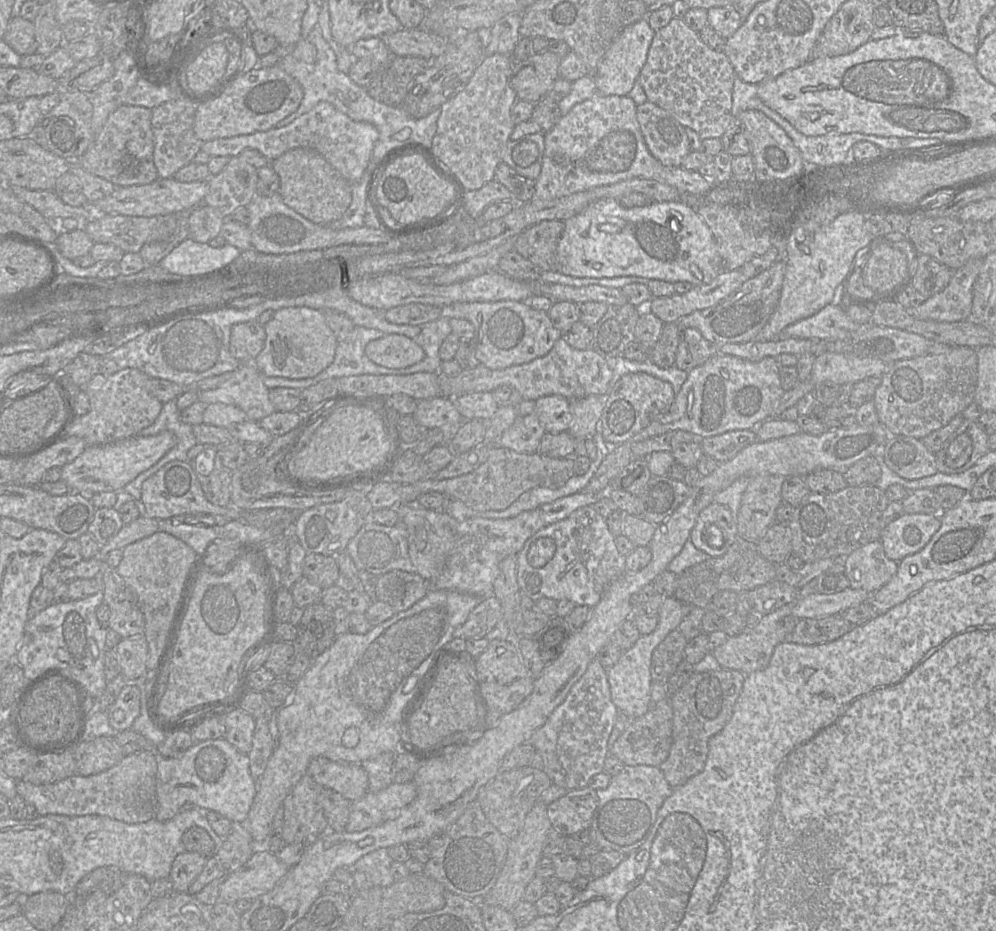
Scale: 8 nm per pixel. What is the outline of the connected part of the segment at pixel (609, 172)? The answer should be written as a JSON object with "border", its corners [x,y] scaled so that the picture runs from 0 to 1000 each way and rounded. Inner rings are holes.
{"border":[[[598,100],[580,111],[547,143],[547,162],[543,186],[537,197],[534,215],[554,215],[599,200],[616,198],[634,191],[656,192],[678,201],[684,209],[708,209],[716,201],[717,191],[708,191],[700,183],[665,177],[653,164],[639,126],[639,111],[631,103],[607,103]]]}

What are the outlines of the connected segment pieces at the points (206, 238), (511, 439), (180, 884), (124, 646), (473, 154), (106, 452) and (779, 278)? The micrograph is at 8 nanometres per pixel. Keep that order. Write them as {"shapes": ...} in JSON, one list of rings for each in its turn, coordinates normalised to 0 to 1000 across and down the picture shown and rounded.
{"shapes":[[[[200,220],[190,232],[190,255],[201,261],[209,261],[221,252],[225,234],[214,222]]],[[[537,445],[520,447],[512,460],[503,467],[499,478],[520,487],[535,488],[540,485],[547,465]]],[[[185,914],[174,924],[171,944],[176,958],[189,958],[193,947],[204,934],[208,921],[198,915]]],[[[145,681],[121,686],[115,695],[121,723],[128,733],[142,731],[148,723],[149,691]]],[[[514,59],[488,60],[464,98],[443,114],[433,161],[469,204],[480,204],[495,193],[504,162],[516,140],[513,117],[520,107],[511,91]]],[[[166,462],[155,468],[136,467],[102,478],[87,479],[74,495],[61,502],[61,516],[68,521],[70,530],[90,533],[97,528],[117,528],[154,501],[177,476],[176,466]]],[[[778,280],[770,290],[749,301],[742,309],[719,328],[699,333],[679,345],[683,354],[699,352],[718,372],[729,368],[748,368],[757,365],[777,335],[784,316],[789,284]]]]}

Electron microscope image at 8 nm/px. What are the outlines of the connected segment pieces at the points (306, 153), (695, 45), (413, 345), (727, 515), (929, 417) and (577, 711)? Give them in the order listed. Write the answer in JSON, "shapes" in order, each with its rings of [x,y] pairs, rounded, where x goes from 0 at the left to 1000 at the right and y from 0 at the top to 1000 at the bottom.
{"shapes":[[[[295,159],[272,173],[281,191],[279,207],[285,218],[316,241],[330,242],[340,235],[353,215],[353,199],[318,162]]],[[[675,19],[667,29],[658,33],[652,50],[649,68],[642,86],[651,108],[671,119],[684,134],[697,140],[704,150],[723,148],[737,132],[735,125],[735,99],[738,76],[727,56],[720,56],[710,49],[699,34],[689,27],[686,20]]],[[[398,358],[371,366],[366,380],[377,391],[394,396],[414,393],[427,383],[425,374],[415,364]]],[[[714,540],[702,551],[692,577],[712,598],[728,595],[740,578],[738,555],[731,545],[721,540]]],[[[938,368],[927,382],[900,388],[885,404],[885,412],[878,423],[877,433],[883,453],[891,460],[894,467],[911,468],[924,473],[950,458],[979,429],[981,390],[980,375],[969,372],[954,372],[947,368]]],[[[600,707],[574,737],[567,752],[541,781],[531,797],[545,815],[545,828],[556,843],[570,850],[590,845],[592,837],[606,828],[610,794],[617,778],[619,759],[613,752],[609,720]]]]}

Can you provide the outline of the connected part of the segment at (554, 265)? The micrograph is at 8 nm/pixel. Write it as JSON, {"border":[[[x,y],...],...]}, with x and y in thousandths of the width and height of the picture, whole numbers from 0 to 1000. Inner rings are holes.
{"border":[[[546,236],[523,249],[517,269],[545,291],[560,291],[559,264],[566,247],[564,236]]]}

